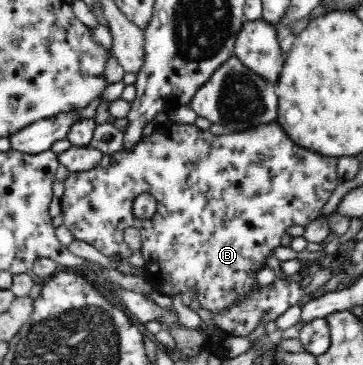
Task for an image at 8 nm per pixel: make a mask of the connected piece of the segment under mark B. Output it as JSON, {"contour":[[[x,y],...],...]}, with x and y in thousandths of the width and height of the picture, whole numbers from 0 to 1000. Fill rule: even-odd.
{"contour":[[[763,329],[744,340],[716,340],[678,351],[667,362],[634,362],[612,370],[590,370],[579,353],[545,353],[534,337],[529,340],[479,340],[471,332],[427,337],[424,356],[413,373],[394,373],[355,414],[336,405],[309,422],[284,425],[281,438],[248,466],[204,468],[176,493],[176,529],[168,545],[168,584],[174,586],[176,619],[198,636],[207,655],[231,658],[242,668],[264,677],[287,701],[333,701],[336,710],[350,710],[364,701],[358,674],[342,660],[342,630],[347,625],[375,625],[386,636],[391,658],[391,701],[397,701],[397,767],[408,786],[435,795],[441,803],[455,803],[457,811],[474,811],[482,803],[507,803],[529,795],[543,805],[537,811],[551,827],[556,844],[579,849],[587,860],[634,844],[650,833],[650,822],[661,816],[667,800],[683,795],[705,795],[716,778],[705,773],[705,740],[716,740],[733,726],[738,701],[749,696],[755,679],[771,674],[771,655],[782,647],[788,625],[824,614],[843,619],[851,608],[871,603],[887,592],[887,567],[904,542],[915,537],[915,526],[926,510],[942,501],[937,482],[928,474],[931,433],[893,427],[879,416],[829,405],[810,386],[793,378],[777,345]],[[408,529],[430,545],[430,581],[405,600],[386,600],[364,581],[364,553],[386,532]]]}

